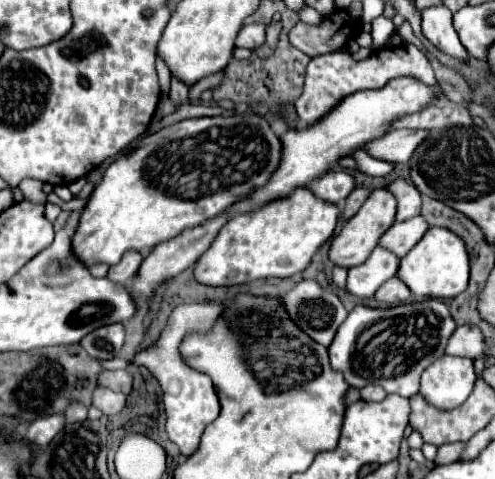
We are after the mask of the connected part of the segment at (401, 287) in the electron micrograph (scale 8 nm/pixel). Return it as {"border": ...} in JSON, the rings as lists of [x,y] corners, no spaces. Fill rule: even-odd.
{"border":[[[398,277],[388,279],[388,281],[376,291],[376,295],[374,295],[376,301],[386,303],[386,305],[402,305],[402,303],[410,301],[410,297],[412,297],[410,289],[408,289]]]}

